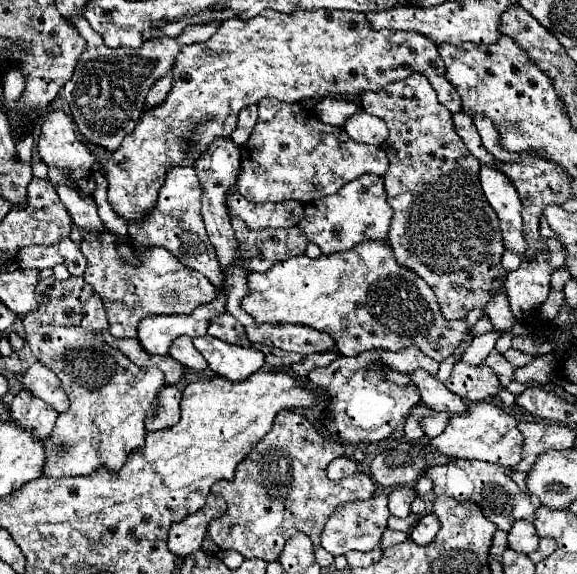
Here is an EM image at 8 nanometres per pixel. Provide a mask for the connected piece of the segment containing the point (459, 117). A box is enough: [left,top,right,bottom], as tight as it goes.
[452,111,496,165]

